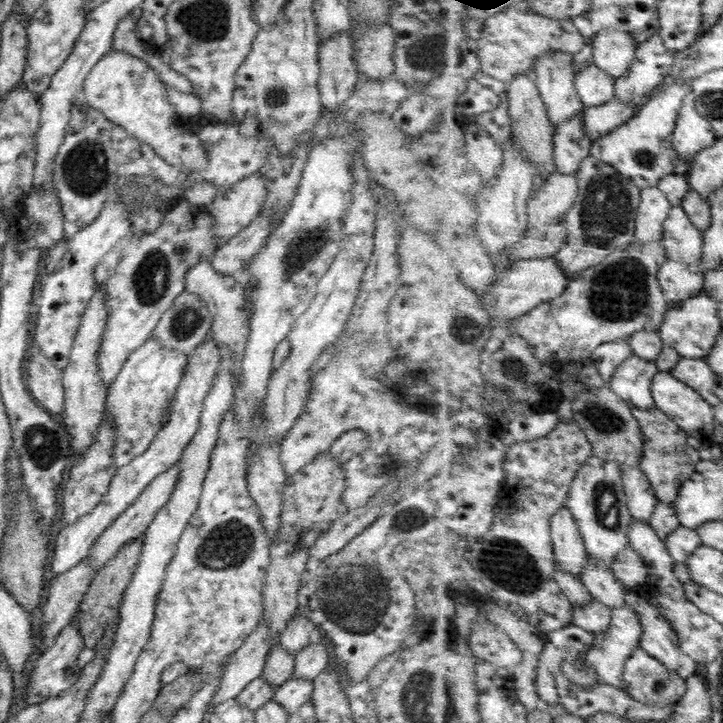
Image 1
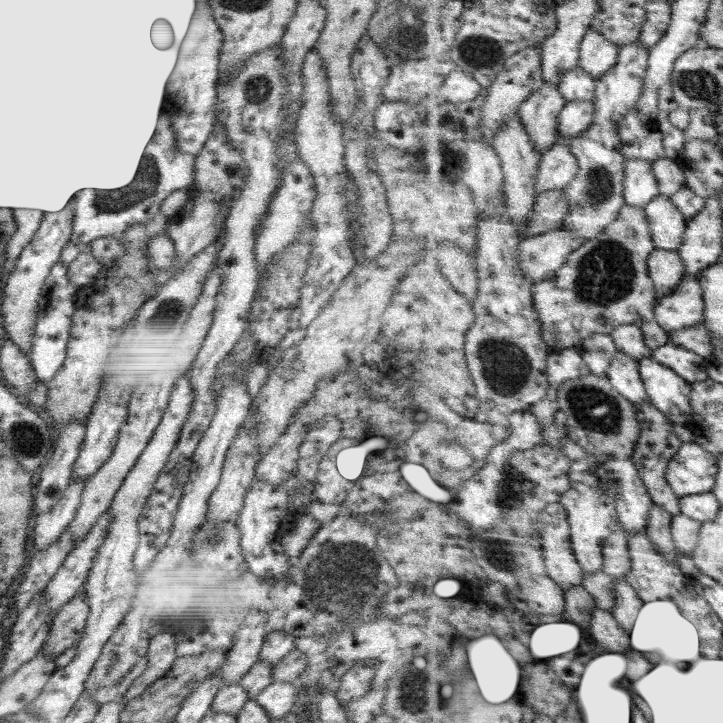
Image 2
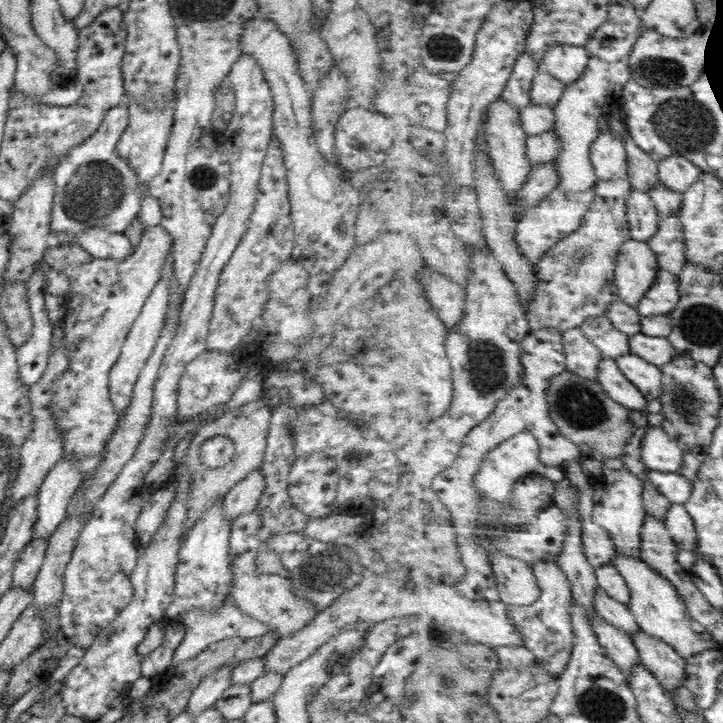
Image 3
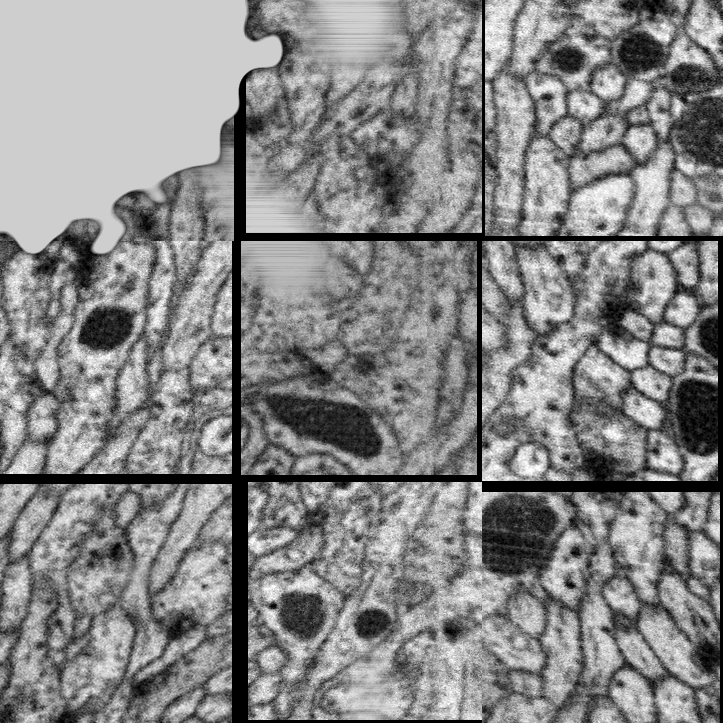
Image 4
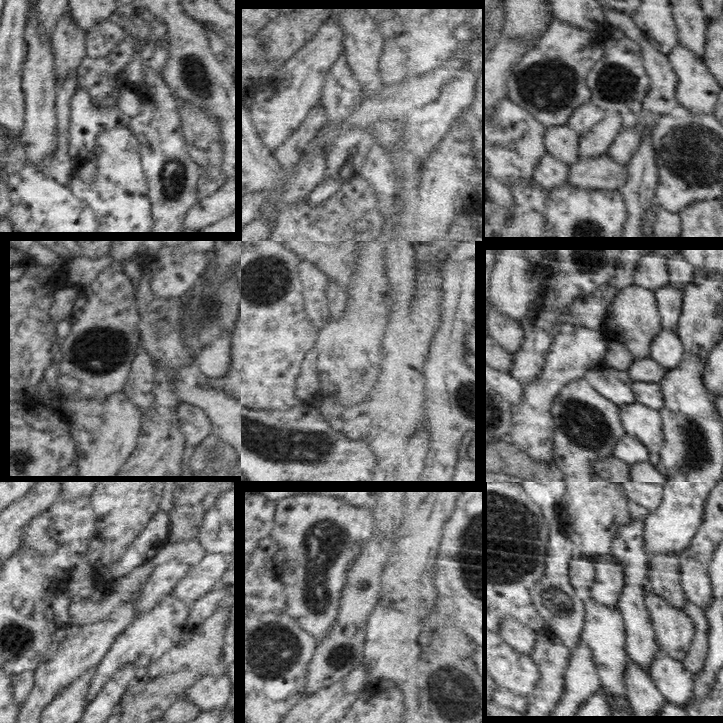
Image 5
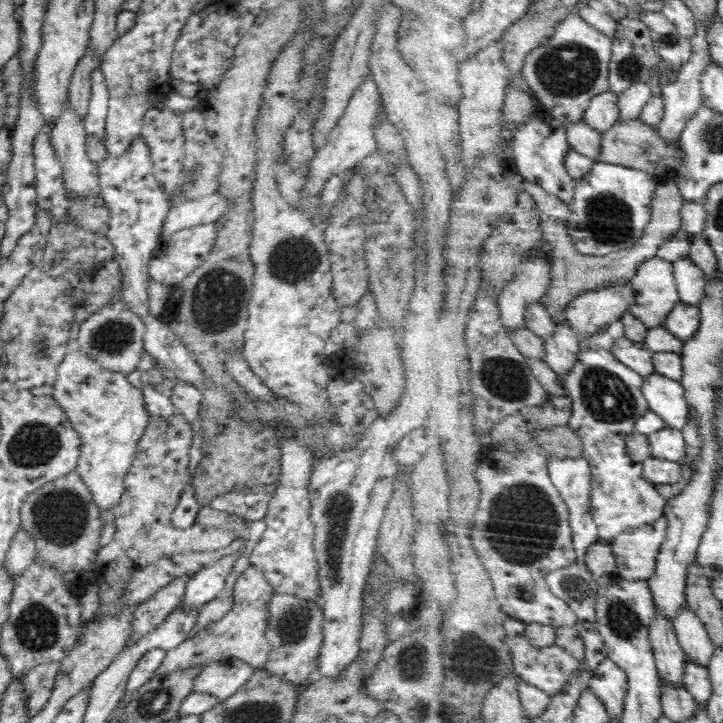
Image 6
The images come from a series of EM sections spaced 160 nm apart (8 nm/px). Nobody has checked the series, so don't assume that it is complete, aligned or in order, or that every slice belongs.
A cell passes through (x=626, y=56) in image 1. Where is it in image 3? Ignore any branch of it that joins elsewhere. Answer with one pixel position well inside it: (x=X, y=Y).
(x=568, y=62)

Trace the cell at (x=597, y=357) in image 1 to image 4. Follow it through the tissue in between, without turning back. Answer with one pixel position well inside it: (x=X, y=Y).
(x=599, y=379)

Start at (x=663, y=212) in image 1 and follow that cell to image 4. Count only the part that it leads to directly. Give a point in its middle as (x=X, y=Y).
(x=644, y=141)

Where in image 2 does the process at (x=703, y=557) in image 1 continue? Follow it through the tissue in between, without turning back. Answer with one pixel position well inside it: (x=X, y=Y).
(x=722, y=553)

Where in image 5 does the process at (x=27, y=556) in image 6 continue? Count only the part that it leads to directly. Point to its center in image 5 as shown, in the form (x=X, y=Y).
(x=4, y=537)

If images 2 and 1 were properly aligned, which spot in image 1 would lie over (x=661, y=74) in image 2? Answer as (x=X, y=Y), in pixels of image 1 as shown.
(x=679, y=90)

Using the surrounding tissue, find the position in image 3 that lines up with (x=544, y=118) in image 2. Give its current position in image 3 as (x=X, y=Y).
(x=511, y=112)

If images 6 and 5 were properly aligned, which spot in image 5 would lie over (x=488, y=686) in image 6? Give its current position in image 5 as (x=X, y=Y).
(x=466, y=718)

